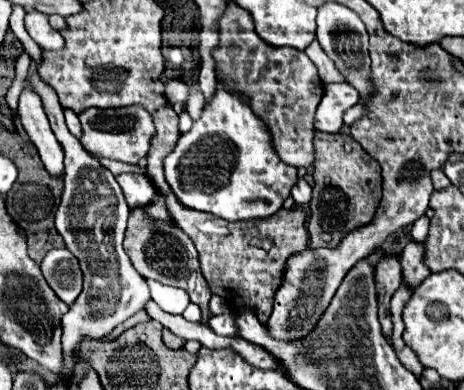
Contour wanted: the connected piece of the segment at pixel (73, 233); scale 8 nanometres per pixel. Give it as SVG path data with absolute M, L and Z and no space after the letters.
M37 70L27 74L27 84L39 94L51 128L65 150L65 190L61 196L61 204L55 212L55 228L63 236L67 250L77 256L85 276L83 292L61 320L63 348L69 370L73 364L71 352L79 348L83 336L107 336L117 324L125 322L135 312L145 308L145 304L151 300L151 294L145 278L139 276L139 272L133 268L129 256L123 250L123 234L127 228L129 206L121 192L121 186L117 184L115 176L95 156L85 152L79 140L67 130L63 120L63 108L57 100L57 94L39 76Z

